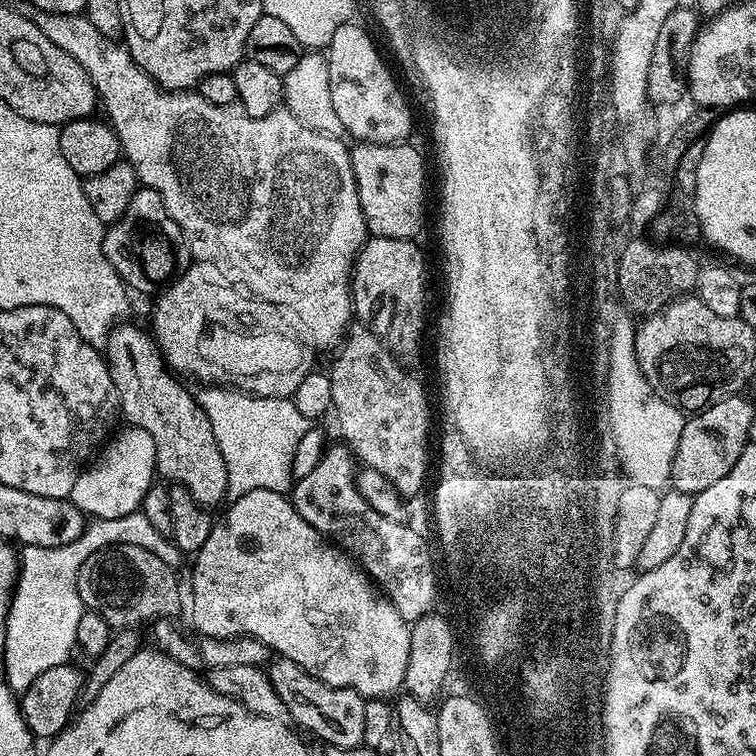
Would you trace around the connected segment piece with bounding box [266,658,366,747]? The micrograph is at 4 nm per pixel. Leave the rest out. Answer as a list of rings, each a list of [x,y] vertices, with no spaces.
[[[276,658],[266,668],[274,690],[278,690],[278,698],[286,706],[292,716],[292,724],[297,729],[305,728],[313,732],[325,745],[334,747],[358,747],[363,745],[365,729],[365,697],[359,696],[349,688],[335,688],[318,678],[314,678],[302,666],[283,658]]]

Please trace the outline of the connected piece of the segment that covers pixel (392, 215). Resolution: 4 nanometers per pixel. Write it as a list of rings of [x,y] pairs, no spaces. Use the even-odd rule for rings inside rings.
[[[360,142],[357,143],[355,147],[351,149],[352,169],[354,170],[354,178],[356,179],[356,185],[358,186],[358,202],[362,206],[362,214],[364,215],[364,221],[366,222],[369,233],[371,233],[373,237],[381,240],[411,241],[411,236],[418,235],[420,227],[424,224],[424,160],[420,157],[419,150],[412,145],[412,142],[401,142],[398,144],[366,144]]]

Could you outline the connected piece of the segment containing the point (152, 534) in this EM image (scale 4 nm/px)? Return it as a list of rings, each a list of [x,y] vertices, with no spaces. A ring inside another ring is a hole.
[[[123,516],[117,520],[93,519],[80,537],[66,546],[30,546],[19,553],[20,570],[12,592],[12,604],[8,608],[6,634],[2,638],[2,679],[13,692],[23,694],[34,682],[34,678],[73,659],[78,622],[86,610],[78,594],[78,570],[82,570],[82,562],[86,562],[90,554],[109,548],[111,544],[129,543],[130,537],[145,548],[157,547],[158,537],[154,526],[141,519],[131,528],[132,522],[132,516]],[[131,532],[132,536],[128,536]]]

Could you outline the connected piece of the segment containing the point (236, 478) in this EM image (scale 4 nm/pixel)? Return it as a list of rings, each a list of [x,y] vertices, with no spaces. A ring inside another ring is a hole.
[[[204,386],[199,389],[198,399],[206,418],[210,418],[210,427],[214,430],[214,442],[218,442],[218,450],[222,450],[222,458],[228,471],[228,491],[238,497],[250,490],[270,490],[287,493],[293,487],[292,463],[295,450],[302,436],[310,427],[308,421],[294,406],[291,398],[266,398],[251,396],[249,392],[241,392],[227,386]]]

